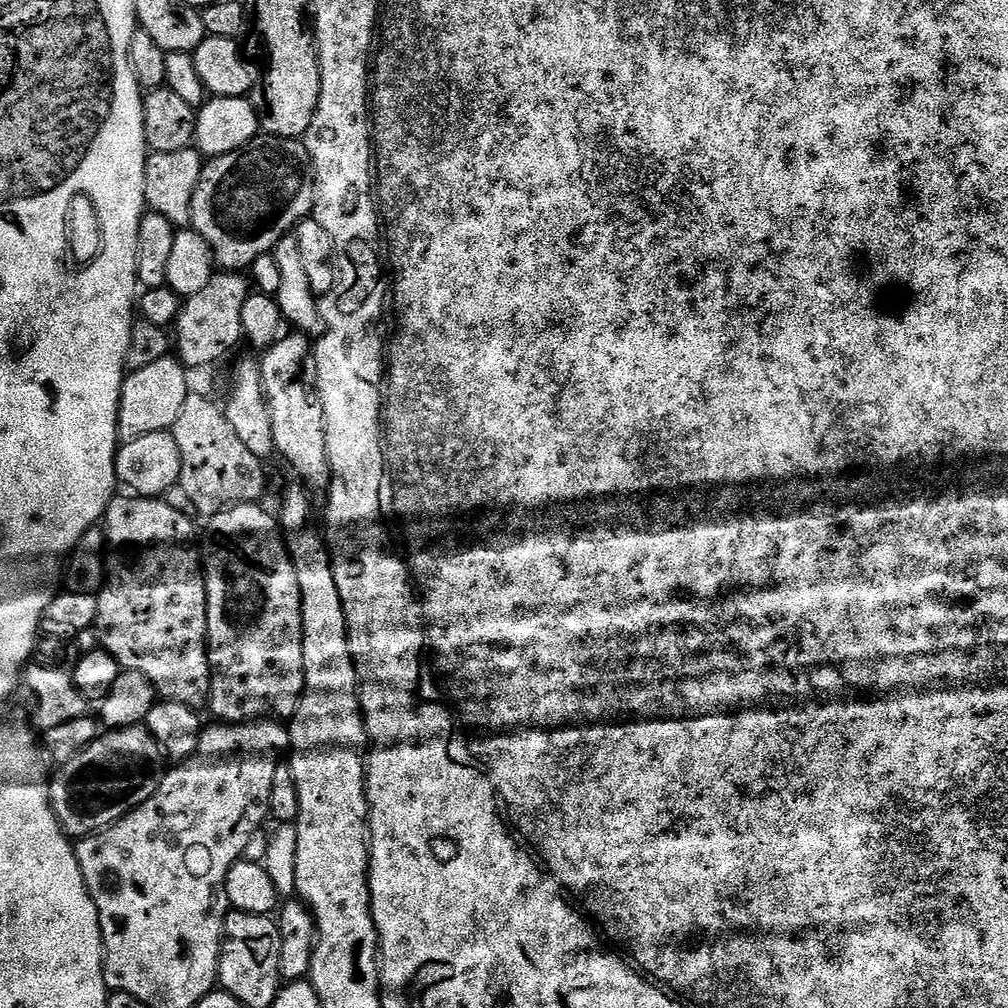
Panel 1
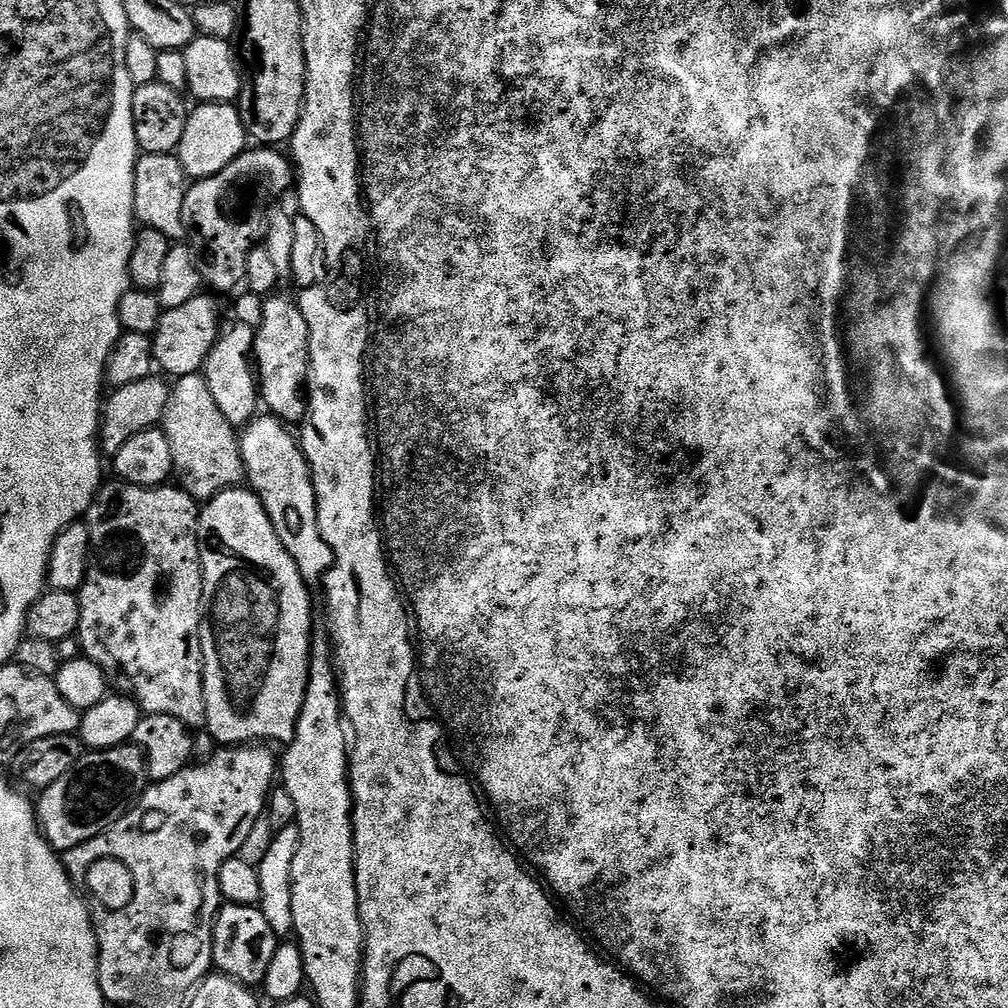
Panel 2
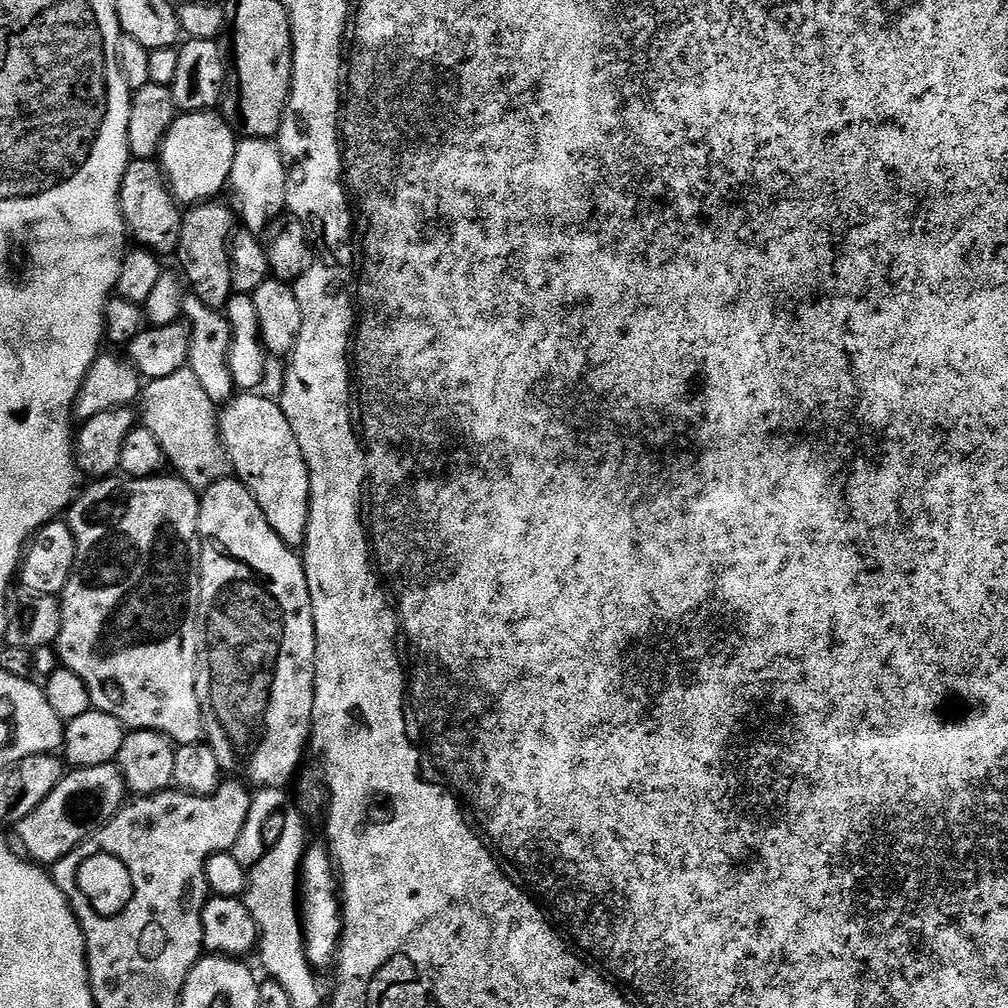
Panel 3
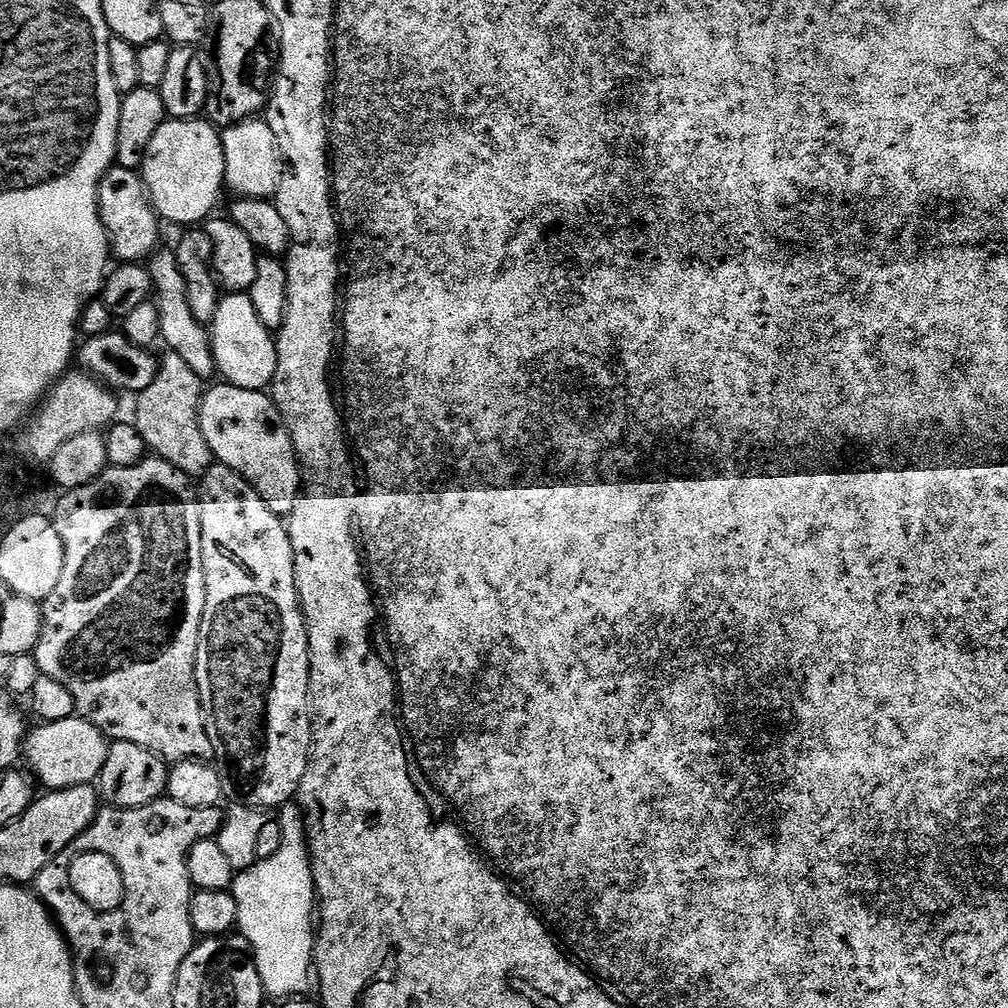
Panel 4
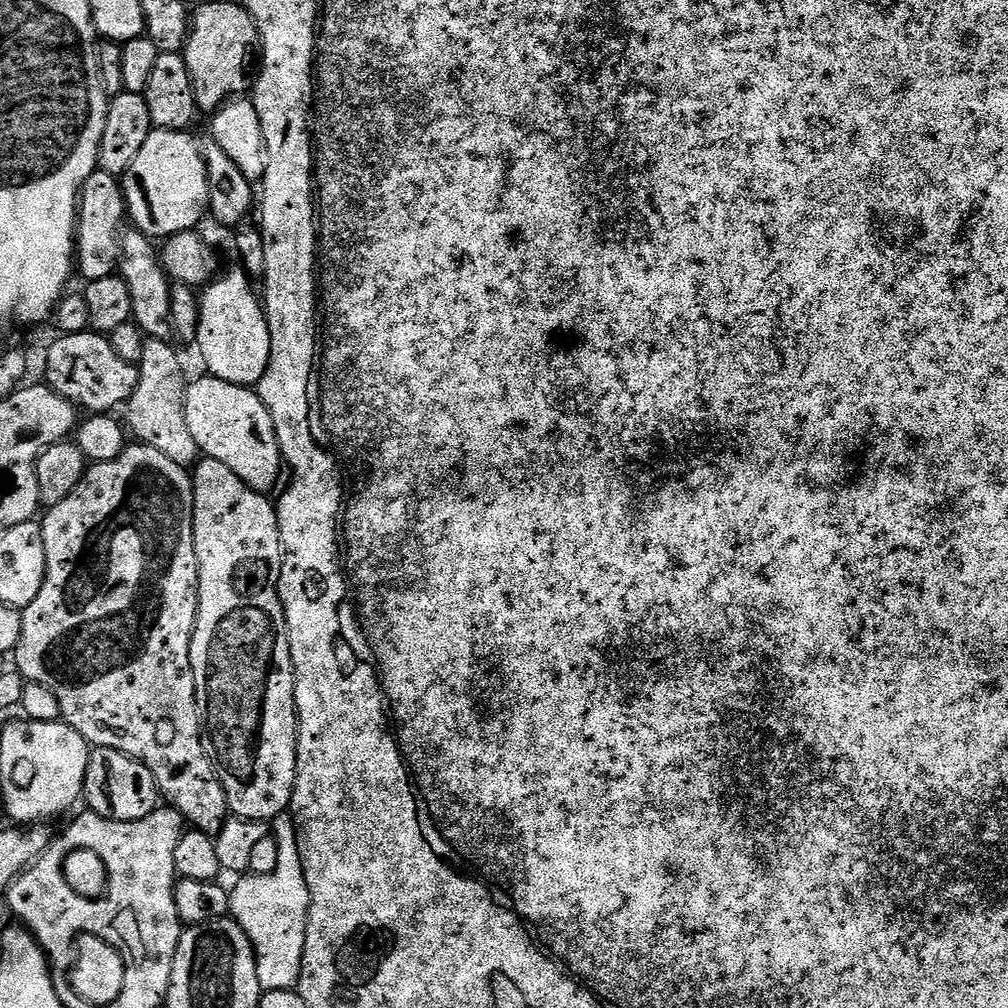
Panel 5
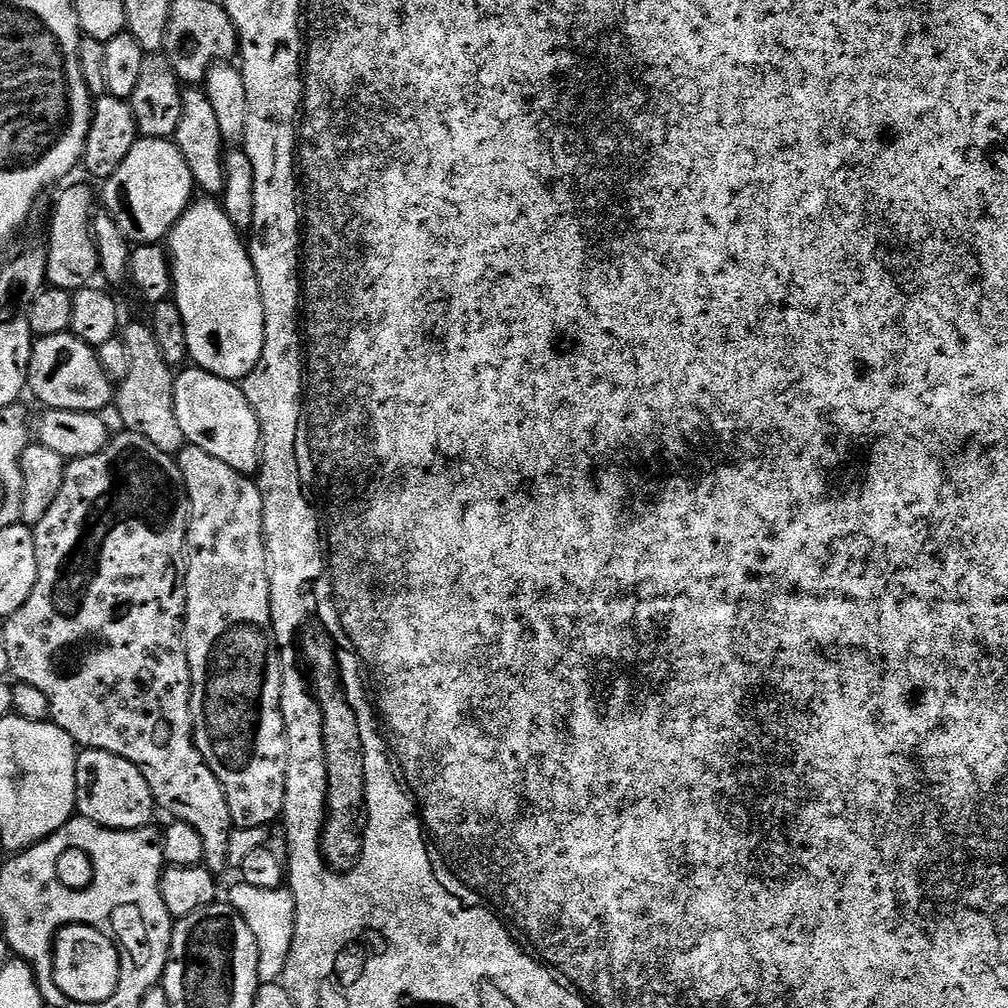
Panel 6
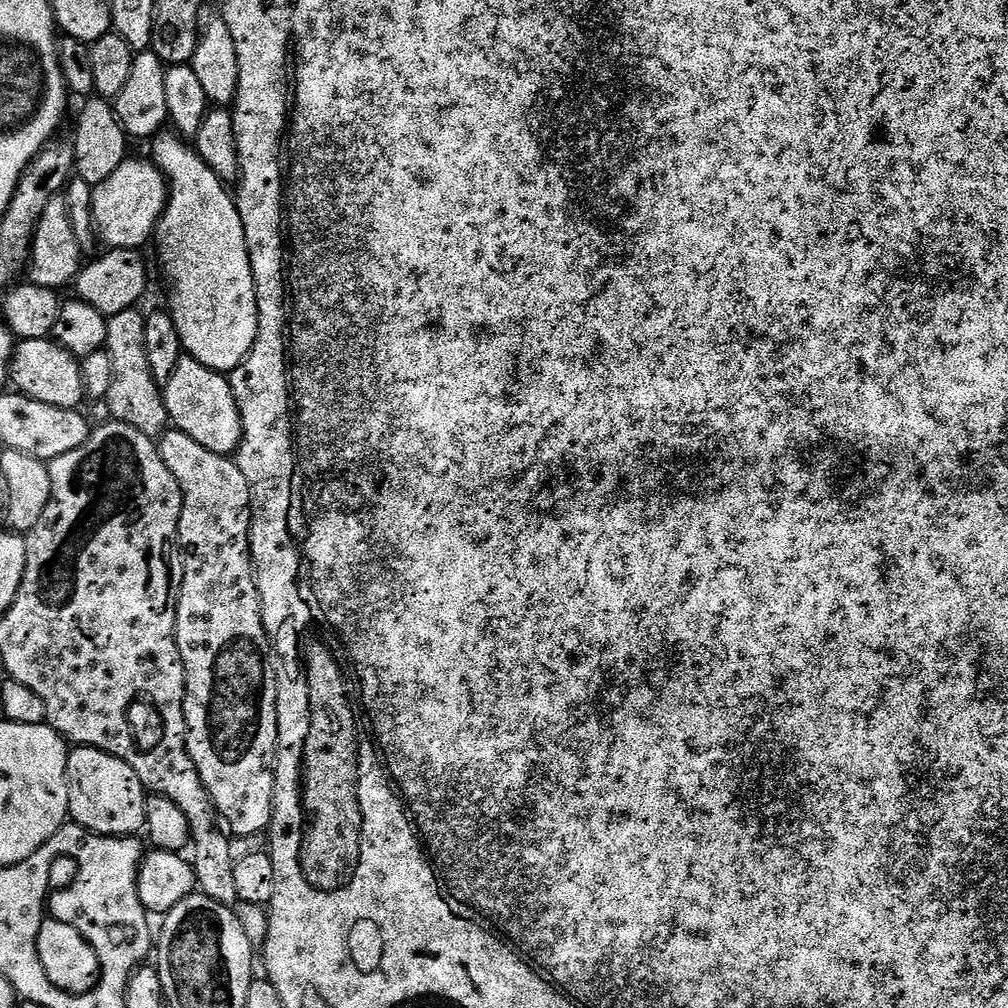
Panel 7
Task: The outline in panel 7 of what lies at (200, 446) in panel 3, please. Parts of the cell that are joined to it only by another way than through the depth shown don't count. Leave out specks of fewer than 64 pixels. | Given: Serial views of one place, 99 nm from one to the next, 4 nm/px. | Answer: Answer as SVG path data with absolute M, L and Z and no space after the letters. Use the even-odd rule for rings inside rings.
M134 307L108 317L106 350L110 354L110 362L114 362L114 380L110 382L106 403L111 419L121 420L142 434L159 438L169 431L170 421L161 385L154 382L150 362L146 362L145 313L140 311L139 307Z

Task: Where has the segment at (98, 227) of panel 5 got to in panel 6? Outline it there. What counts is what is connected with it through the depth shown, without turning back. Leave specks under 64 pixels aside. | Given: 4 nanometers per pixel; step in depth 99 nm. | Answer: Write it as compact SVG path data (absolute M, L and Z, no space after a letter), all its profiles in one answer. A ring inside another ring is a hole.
M91 183L71 184L64 186L69 188L59 189L60 197L52 208L52 225L48 228L46 247L48 249L47 283L53 288L74 293L89 282L95 281L92 279L100 272L100 259L92 237L92 213L98 204L97 193L96 196L92 193Z

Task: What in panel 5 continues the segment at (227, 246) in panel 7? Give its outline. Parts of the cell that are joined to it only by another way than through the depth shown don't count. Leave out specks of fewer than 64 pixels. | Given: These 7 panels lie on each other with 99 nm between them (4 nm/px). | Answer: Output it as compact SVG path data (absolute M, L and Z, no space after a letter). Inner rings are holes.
M243 270L230 272L221 280L214 280L198 296L200 321L195 347L200 347L200 356L208 367L205 369L219 380L245 386L259 385L270 362L270 330L261 297L257 289L256 292L252 289L253 281Z

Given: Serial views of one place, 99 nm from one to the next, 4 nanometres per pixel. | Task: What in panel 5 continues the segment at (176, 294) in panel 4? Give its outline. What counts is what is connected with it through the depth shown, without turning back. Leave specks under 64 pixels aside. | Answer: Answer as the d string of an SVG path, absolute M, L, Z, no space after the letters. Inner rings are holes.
M128 231L120 237L118 275L126 282L126 286L130 286L132 320L144 331L145 337L153 340L168 340L172 327L170 306L173 289L170 287L166 270L160 262L157 245L152 245L155 243L142 232Z

